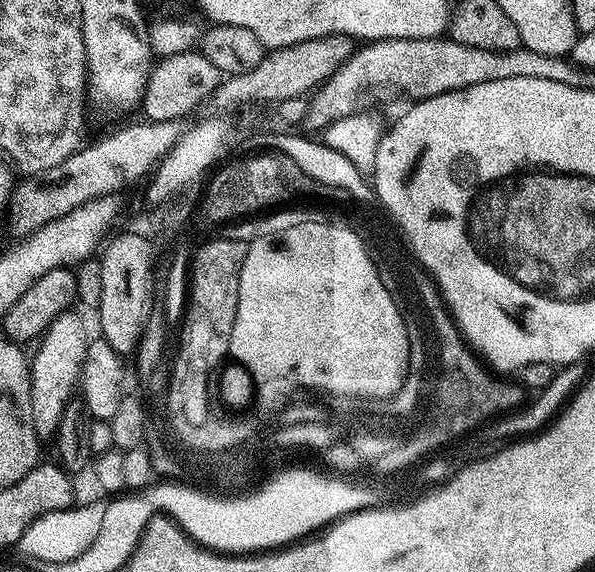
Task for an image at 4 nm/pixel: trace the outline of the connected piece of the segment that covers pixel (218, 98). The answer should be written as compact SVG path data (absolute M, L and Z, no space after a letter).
M327 36L324 40L308 40L293 48L274 48L247 74L225 76L217 85L211 97L211 104L217 108L237 108L240 104L257 104L262 100L269 106L276 106L280 100L308 97L320 88L322 82L355 51L354 41L348 36Z

